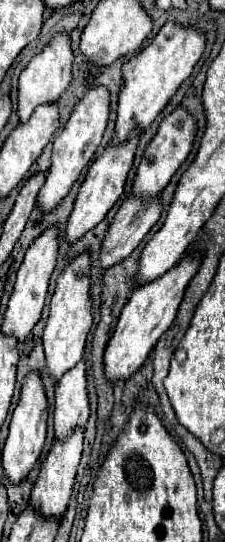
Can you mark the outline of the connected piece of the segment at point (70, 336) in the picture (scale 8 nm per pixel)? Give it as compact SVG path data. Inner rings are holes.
M80 255L74 263L70 263L62 275L58 277L58 285L56 285L56 291L52 295L52 301L50 301L50 317L46 321L46 327L44 327L44 335L42 335L42 341L44 341L44 353L46 353L46 371L50 375L50 379L54 383L60 381L60 377L68 371L68 369L74 369L82 355L84 355L84 343L86 343L86 335L90 331L90 325L92 325L92 311L90 311L90 265L88 265L88 255Z

